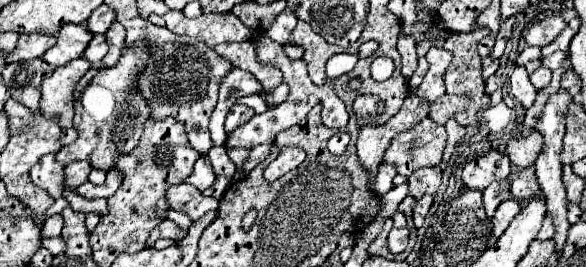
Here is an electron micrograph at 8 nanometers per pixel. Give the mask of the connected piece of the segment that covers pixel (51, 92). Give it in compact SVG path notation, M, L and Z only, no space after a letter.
M76 58L54 70L50 78L42 82L40 112L46 118L56 118L60 128L70 128L74 120L74 88L92 64L84 58Z

